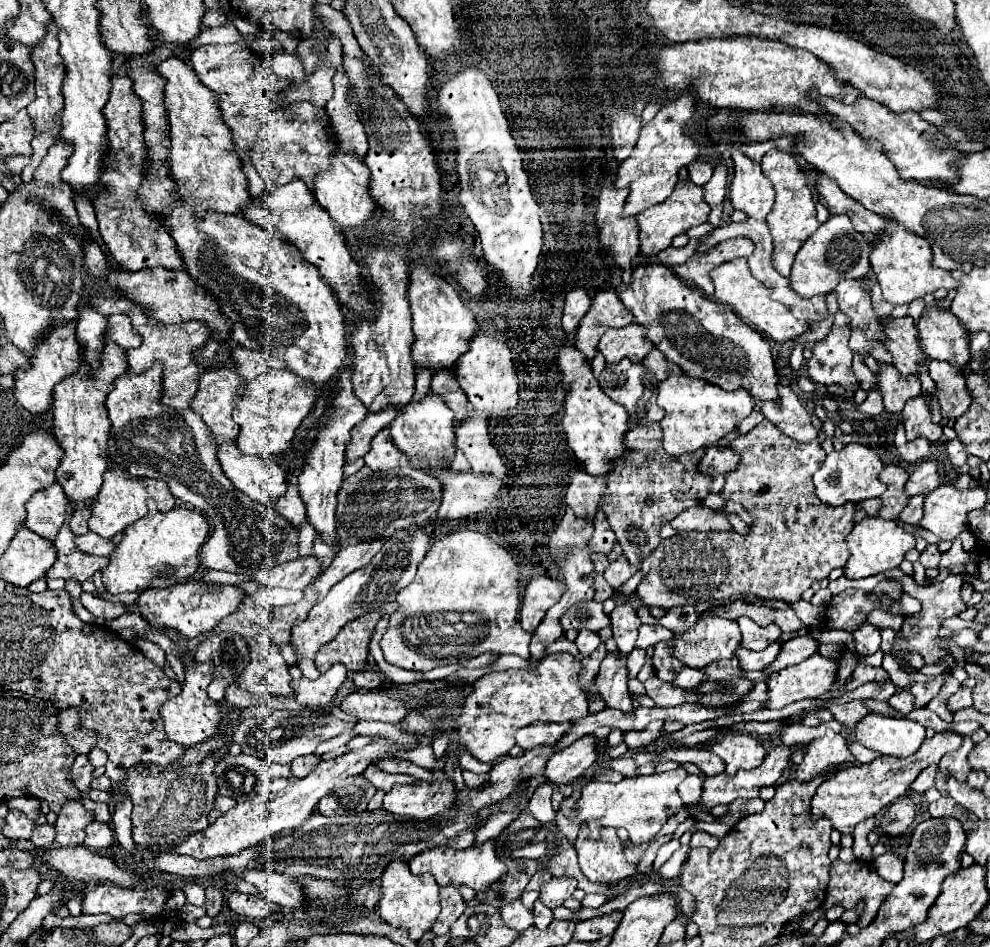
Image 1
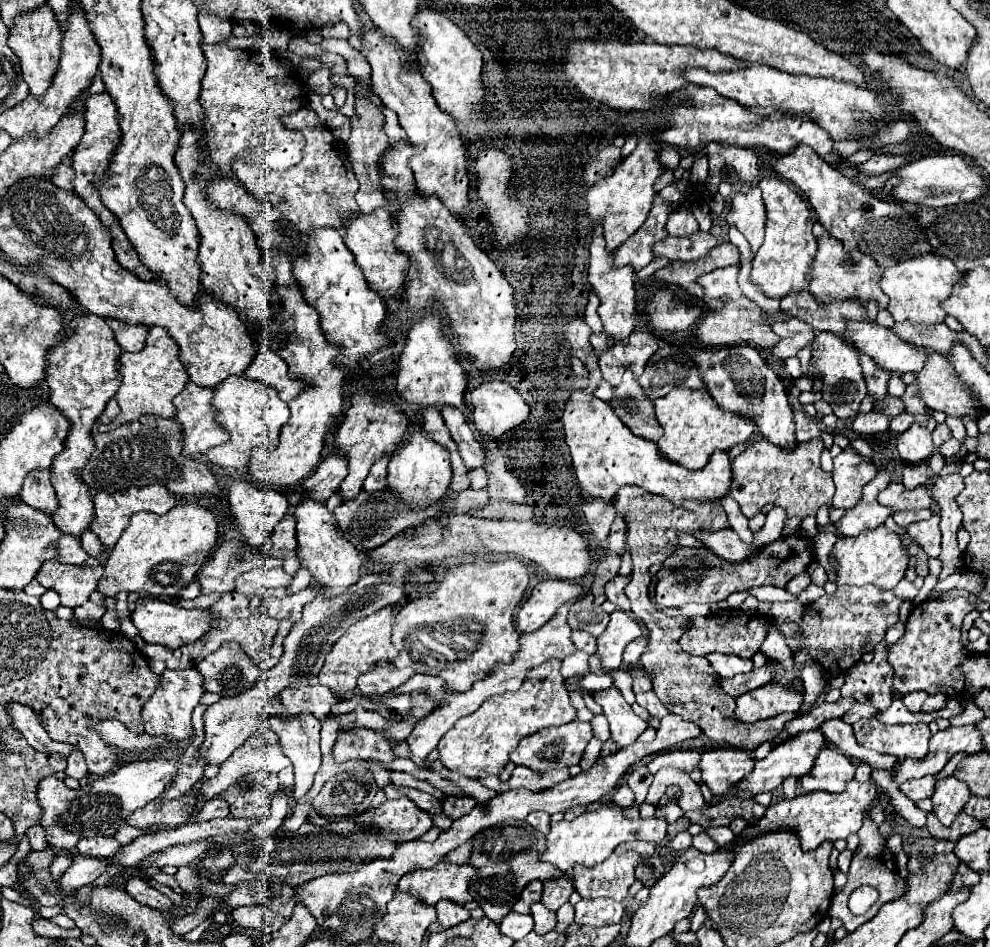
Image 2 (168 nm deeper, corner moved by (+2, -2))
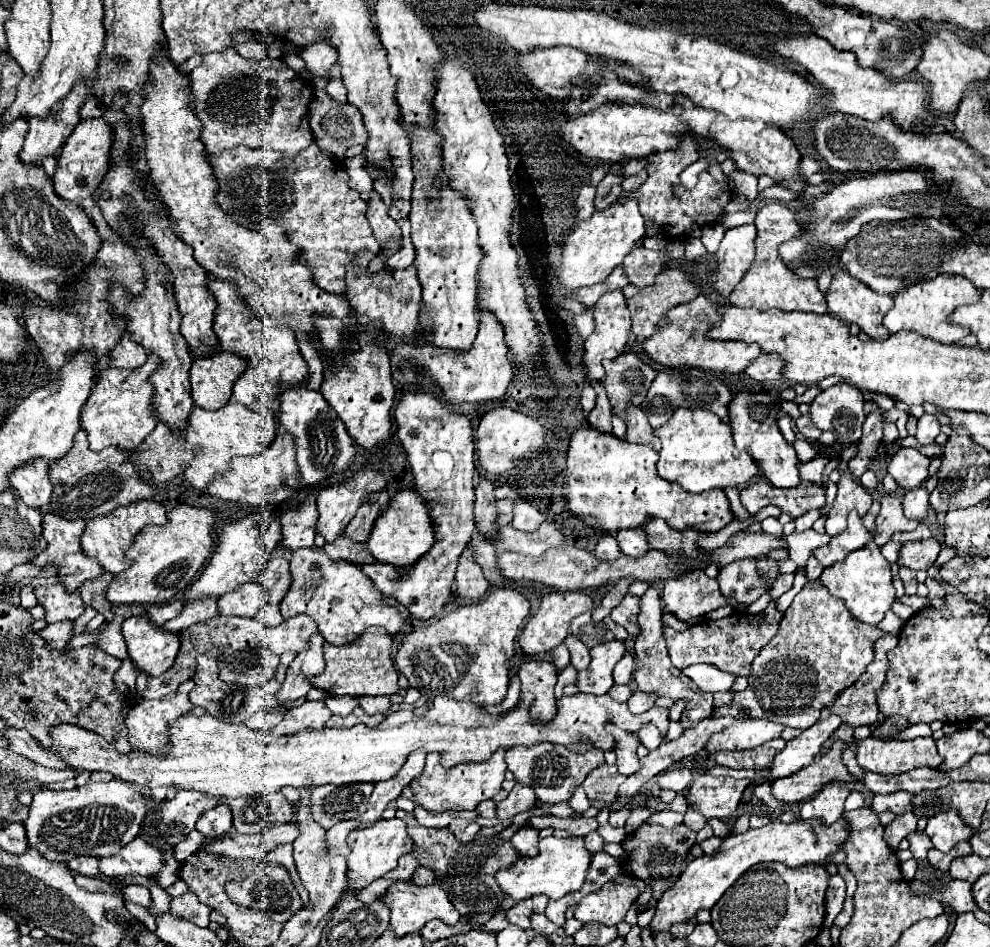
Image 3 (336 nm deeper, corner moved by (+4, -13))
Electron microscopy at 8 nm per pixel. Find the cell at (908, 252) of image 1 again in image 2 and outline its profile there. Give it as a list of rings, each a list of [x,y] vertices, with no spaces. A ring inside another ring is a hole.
[[[923,254],[917,258],[903,260],[893,268],[885,268],[881,278],[881,288],[889,298],[889,314],[895,322],[911,322],[911,324],[943,324],[945,314],[941,310],[941,302],[949,296],[955,284],[965,284],[967,270],[959,270],[953,260],[939,254]]]

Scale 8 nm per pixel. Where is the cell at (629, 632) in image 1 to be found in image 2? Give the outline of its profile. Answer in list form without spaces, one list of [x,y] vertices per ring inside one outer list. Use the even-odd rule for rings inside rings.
[[[615,610],[605,632],[597,636],[597,656],[601,658],[601,670],[617,670],[621,666],[621,654],[625,646],[639,636],[641,626],[637,620],[623,610]]]

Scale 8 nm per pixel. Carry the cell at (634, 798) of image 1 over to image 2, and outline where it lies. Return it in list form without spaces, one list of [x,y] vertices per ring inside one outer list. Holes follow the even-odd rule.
[[[611,802],[611,804],[605,804],[603,808],[599,808],[595,812],[581,814],[581,816],[573,818],[571,822],[567,822],[567,820],[553,822],[551,832],[547,834],[547,850],[539,856],[539,860],[553,864],[557,870],[567,874],[575,864],[581,864],[587,868],[597,866],[621,842],[645,840],[645,842],[661,844],[665,840],[665,834],[667,834],[665,820],[655,820],[655,818],[643,820],[643,818],[639,818],[639,812],[635,806],[631,806],[629,810],[621,810],[615,802]]]

